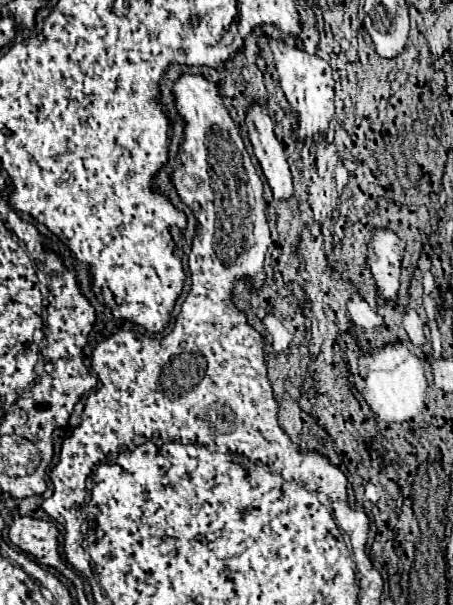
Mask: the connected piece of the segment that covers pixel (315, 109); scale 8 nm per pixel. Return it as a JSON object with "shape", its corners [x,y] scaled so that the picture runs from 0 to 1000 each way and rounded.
{"shape":[[[594,64],[594,78],[607,91],[607,111],[616,117],[620,127],[620,147],[629,154],[629,160],[642,170],[647,187],[656,190],[656,213],[647,217],[647,223],[669,233],[669,230],[687,230],[687,233],[709,233],[713,220],[726,210],[726,200],[735,197],[735,114],[731,107],[700,94],[678,88],[664,78],[638,78],[629,74],[620,64]]]}

